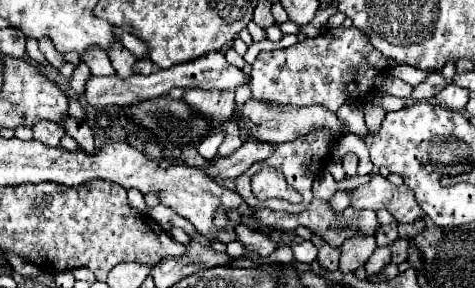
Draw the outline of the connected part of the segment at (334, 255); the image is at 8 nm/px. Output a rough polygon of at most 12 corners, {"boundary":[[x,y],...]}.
{"boundary":[[318,235],[312,243],[318,247],[318,263],[326,271],[338,269],[340,249],[328,247]]}

